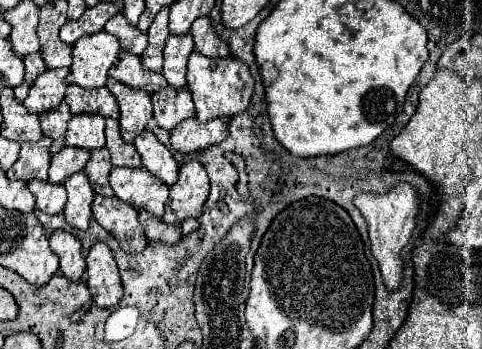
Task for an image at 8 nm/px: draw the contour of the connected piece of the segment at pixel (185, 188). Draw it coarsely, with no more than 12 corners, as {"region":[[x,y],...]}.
{"region":[[198,160],[180,166],[164,222],[202,214],[210,182]]}

